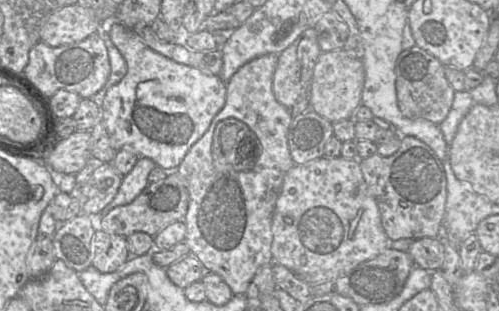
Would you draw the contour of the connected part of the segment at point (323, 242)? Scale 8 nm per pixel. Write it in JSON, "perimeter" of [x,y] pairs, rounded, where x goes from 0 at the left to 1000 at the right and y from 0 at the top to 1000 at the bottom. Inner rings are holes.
{"perimeter":[[[685,502],[673,508],[643,505],[611,527],[591,527],[579,553],[573,559],[561,627],[555,640],[551,678],[545,704],[545,788],[543,814],[547,823],[547,846],[567,852],[583,875],[587,875],[597,894],[607,900],[619,916],[637,916],[651,907],[673,900],[681,891],[695,884],[701,871],[713,862],[717,852],[731,839],[743,836],[764,817],[778,797],[782,772],[766,727],[764,691],[758,659],[743,627],[739,605],[729,579],[725,547],[721,537],[719,511],[693,511]]]}

